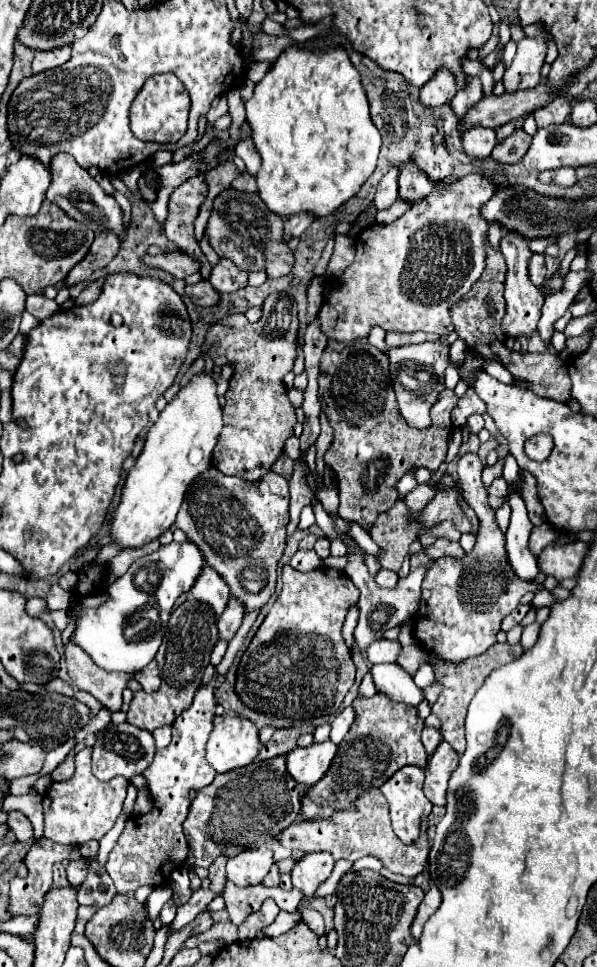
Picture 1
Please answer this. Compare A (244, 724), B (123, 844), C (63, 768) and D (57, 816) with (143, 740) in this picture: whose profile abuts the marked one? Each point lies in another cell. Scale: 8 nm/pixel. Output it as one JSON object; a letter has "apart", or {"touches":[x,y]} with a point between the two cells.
{"A":"apart","B":{"touches":[151,762]},"C":"apart","D":{"touches":[98,777]}}

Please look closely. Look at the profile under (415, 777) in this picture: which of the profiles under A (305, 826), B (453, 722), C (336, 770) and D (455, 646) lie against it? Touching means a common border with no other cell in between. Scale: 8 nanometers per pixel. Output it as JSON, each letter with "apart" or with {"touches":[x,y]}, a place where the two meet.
{"A":{"touches":[391,822]},"B":"apart","C":{"touches":[399,770]},"D":"apart"}

